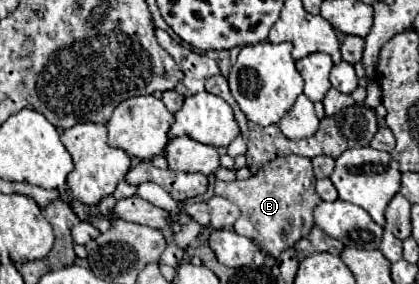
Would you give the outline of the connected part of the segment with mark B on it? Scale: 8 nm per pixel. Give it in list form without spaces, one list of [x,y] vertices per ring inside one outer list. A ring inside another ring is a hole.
[[[289,155],[279,157],[261,167],[247,181],[215,181],[215,195],[231,199],[241,215],[235,223],[235,233],[249,237],[261,245],[261,249],[273,257],[281,253],[281,249],[295,245],[299,239],[309,235],[313,229],[313,209],[321,203],[315,191],[315,173],[309,157]]]

